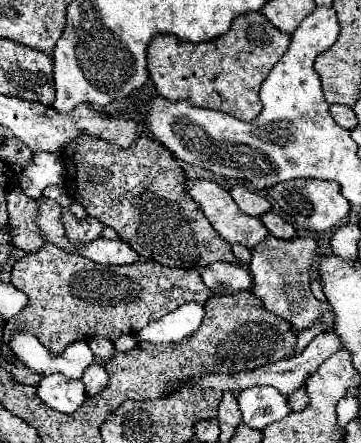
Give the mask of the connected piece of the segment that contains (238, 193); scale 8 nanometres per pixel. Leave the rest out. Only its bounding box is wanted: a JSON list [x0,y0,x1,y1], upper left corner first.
[230,186,272,218]

